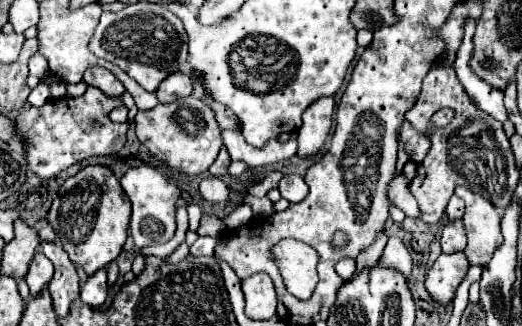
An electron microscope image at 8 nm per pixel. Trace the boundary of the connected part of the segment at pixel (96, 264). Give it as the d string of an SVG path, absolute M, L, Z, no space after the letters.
M89 165L81 169L75 177L69 177L61 185L59 199L53 201L47 213L47 221L53 227L57 241L67 251L69 259L77 263L87 275L91 275L81 287L81 301L95 309L101 309L107 301L105 267L119 257L127 239L129 225L129 199L125 197L119 179L113 175L111 169L101 165Z

